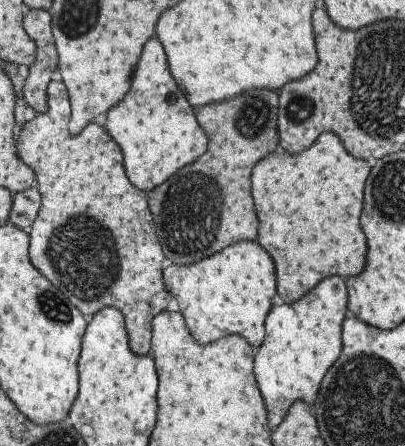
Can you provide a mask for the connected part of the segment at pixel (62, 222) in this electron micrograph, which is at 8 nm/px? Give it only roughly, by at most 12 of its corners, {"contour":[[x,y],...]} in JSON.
{"contour":[[69,99],[23,124],[41,207],[29,261],[151,349],[171,295],[145,193]]}

